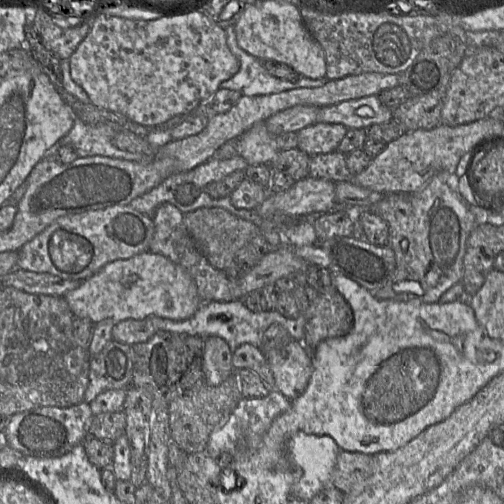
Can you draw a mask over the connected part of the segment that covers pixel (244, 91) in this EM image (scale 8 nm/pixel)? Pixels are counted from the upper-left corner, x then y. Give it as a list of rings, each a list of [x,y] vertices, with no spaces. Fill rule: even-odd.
[[[235,26],[225,28],[227,45],[240,61],[239,71],[221,83],[220,88],[239,91],[244,96],[270,95],[297,88],[323,86],[329,79],[310,79],[302,77],[296,82],[283,80],[271,75],[263,61],[244,51],[237,42]]]

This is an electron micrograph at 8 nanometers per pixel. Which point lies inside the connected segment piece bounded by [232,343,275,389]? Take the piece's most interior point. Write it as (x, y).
(247, 356)

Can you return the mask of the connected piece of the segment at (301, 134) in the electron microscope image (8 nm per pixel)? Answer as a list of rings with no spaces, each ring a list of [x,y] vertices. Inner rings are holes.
[[[315,123],[297,132],[301,151],[310,157],[337,150],[348,129],[342,124]]]

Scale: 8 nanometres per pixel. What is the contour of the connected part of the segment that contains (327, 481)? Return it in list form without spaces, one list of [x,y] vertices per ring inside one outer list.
[[[304,432],[294,434],[287,444],[287,456],[293,468],[295,482],[291,489],[291,498],[310,501],[325,487],[331,485],[340,448],[327,435],[313,435]]]

